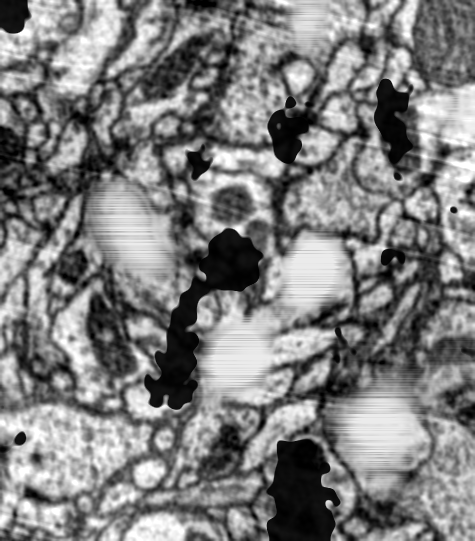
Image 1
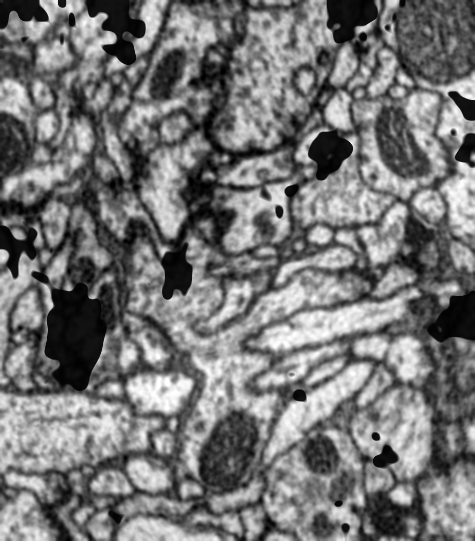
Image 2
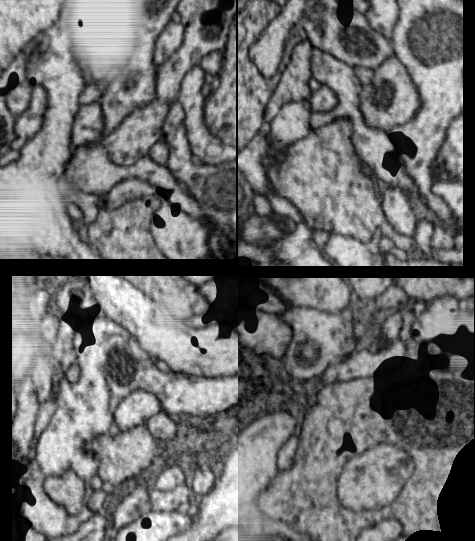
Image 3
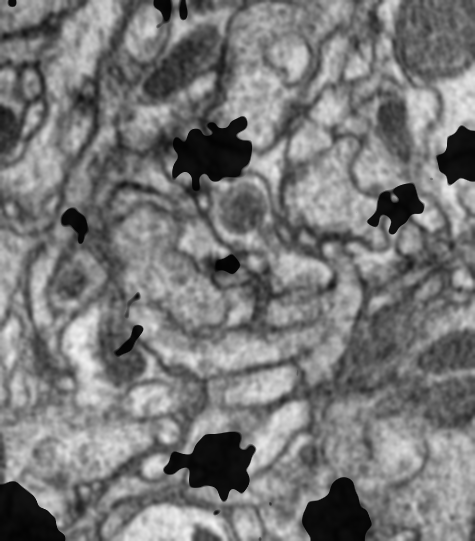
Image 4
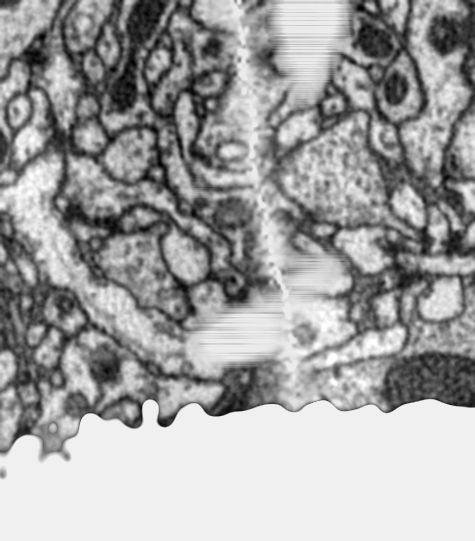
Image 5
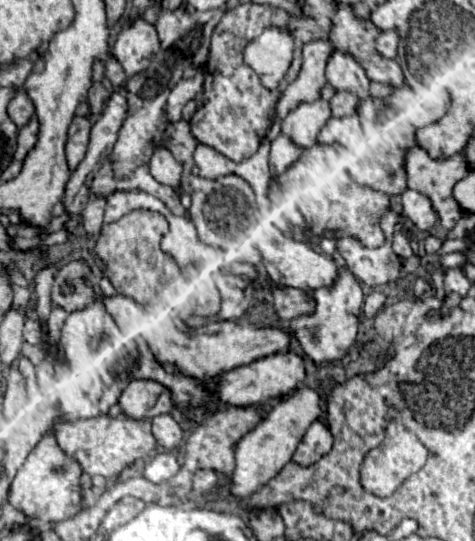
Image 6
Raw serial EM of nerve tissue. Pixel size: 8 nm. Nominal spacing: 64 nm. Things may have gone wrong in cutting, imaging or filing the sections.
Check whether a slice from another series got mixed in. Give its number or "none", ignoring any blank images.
none

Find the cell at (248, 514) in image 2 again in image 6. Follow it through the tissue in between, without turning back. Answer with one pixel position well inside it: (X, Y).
(266, 524)

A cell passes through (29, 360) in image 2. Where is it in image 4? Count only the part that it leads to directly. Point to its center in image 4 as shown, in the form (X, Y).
(19, 395)

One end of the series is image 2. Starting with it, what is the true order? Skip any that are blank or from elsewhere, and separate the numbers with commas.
2, 1, 4, 6, 3, 5

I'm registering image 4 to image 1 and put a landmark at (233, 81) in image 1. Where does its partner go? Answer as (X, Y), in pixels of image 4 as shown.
(233, 82)

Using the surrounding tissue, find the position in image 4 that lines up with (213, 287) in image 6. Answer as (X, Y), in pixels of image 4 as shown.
(220, 297)

